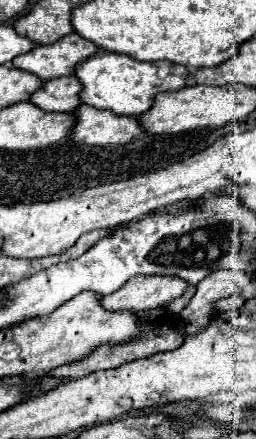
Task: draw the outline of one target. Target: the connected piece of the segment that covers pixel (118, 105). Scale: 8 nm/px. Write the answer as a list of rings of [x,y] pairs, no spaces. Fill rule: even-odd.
[[[104,52],[88,58],[76,68],[76,78],[82,82],[84,90],[80,94],[82,102],[94,108],[112,110],[120,116],[142,116],[150,110],[156,94],[160,92],[174,92],[186,86],[188,68],[176,62],[160,60],[156,62],[140,62],[126,54]]]

